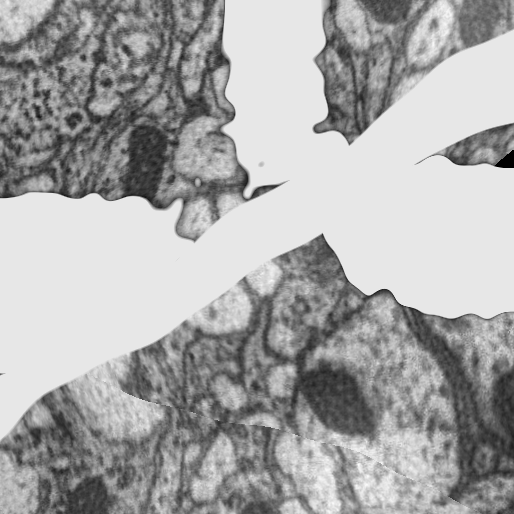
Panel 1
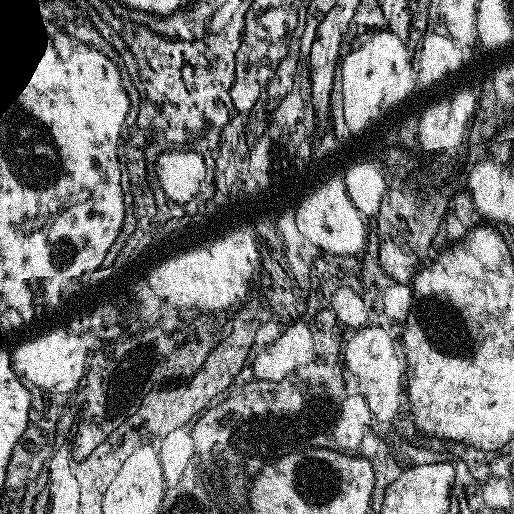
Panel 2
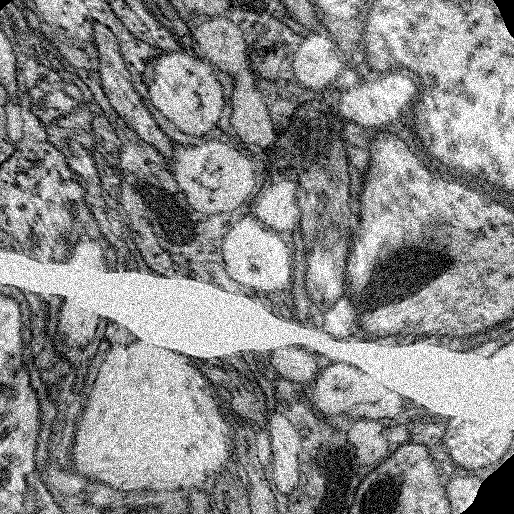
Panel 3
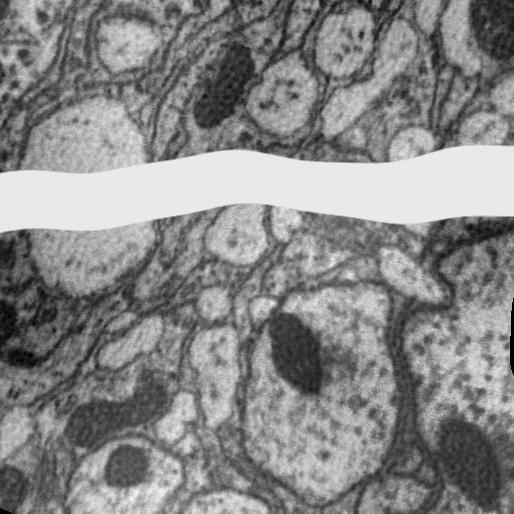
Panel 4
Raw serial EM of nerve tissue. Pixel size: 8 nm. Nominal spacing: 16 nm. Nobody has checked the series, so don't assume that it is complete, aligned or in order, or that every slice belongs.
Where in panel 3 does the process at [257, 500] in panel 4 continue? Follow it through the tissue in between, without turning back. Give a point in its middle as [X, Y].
[478, 435]

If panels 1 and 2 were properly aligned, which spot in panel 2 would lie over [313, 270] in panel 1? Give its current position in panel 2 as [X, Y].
[413, 181]

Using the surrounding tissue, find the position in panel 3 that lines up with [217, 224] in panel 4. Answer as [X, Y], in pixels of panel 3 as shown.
[229, 261]

